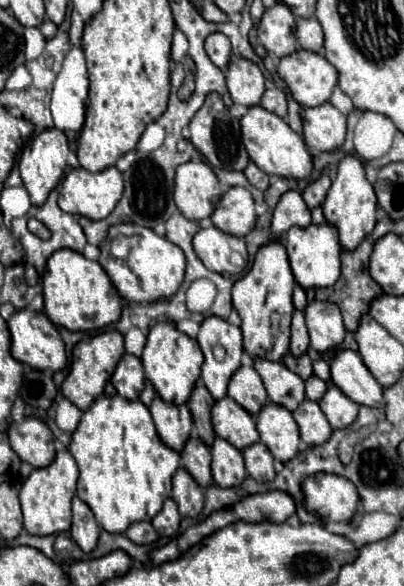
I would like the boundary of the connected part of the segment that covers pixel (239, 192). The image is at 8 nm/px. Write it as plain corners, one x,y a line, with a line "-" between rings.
231,187
219,201
211,221
225,233
245,237
255,227
255,201
243,187

